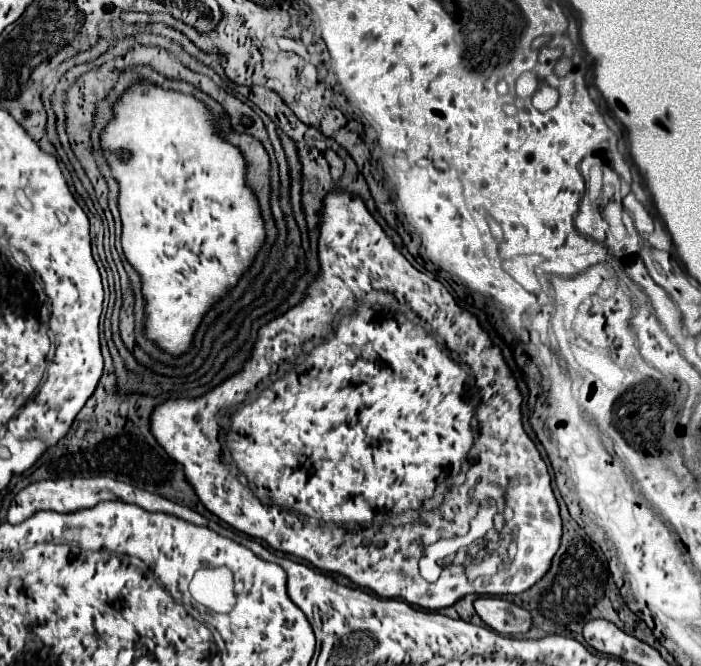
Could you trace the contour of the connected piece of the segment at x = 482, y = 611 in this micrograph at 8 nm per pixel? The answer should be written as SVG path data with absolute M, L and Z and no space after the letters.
M477 597L473 607L477 615L497 633L525 633L531 627L531 615L517 605L511 605L509 601L495 597Z

